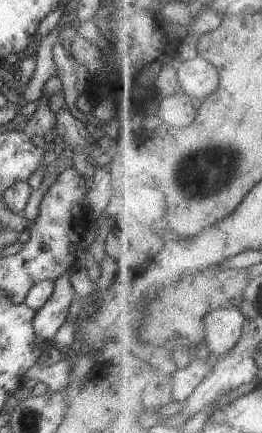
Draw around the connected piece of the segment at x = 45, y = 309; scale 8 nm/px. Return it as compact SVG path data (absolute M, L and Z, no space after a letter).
M74 268L69 269L69 271L65 272L61 277L58 277L54 281L54 290L51 297L47 299L45 305L43 305L41 309L36 311L33 323L36 333L36 340L42 349L49 349L51 347L51 341L53 340L55 333L57 333L57 330L61 327L61 325L63 325L63 323L65 323L67 319L71 301L74 301L77 297L73 286L71 286L71 279L69 278L73 270Z

